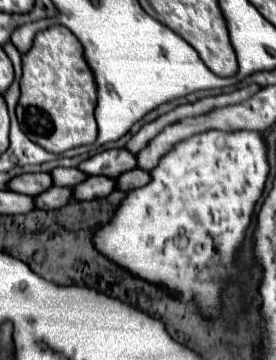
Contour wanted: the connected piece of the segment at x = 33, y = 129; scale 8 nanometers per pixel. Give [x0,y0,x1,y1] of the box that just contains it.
[17,26,97,154]

